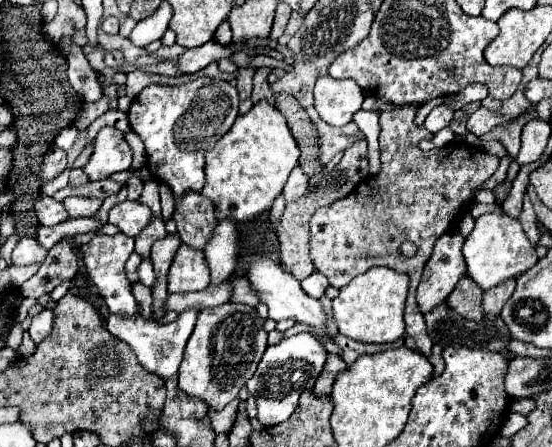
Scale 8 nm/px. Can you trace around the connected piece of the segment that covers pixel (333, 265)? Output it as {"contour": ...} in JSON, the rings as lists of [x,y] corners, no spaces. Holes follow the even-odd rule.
{"contour":[[[405,105],[395,111],[381,113],[381,175],[363,181],[353,193],[319,209],[311,217],[309,253],[315,269],[339,289],[355,275],[379,265],[407,273],[411,281],[405,307],[405,333],[413,337],[417,349],[429,357],[433,341],[415,299],[423,267],[431,257],[435,239],[457,225],[459,213],[463,213],[461,209],[469,209],[471,205],[471,193],[497,171],[499,157],[459,141],[441,149],[421,151],[419,141],[431,139],[431,133],[425,127],[415,125],[413,119],[417,109],[417,105]],[[403,241],[413,241],[419,247],[415,257],[405,259],[399,253]]]}

